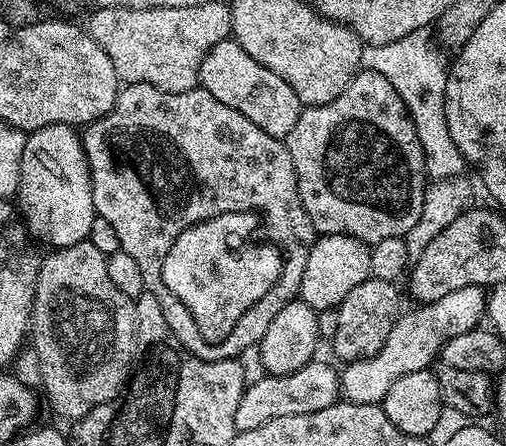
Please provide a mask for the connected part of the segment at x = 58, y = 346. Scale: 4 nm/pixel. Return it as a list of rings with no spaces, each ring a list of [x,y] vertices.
[[[79,241],[49,254],[38,271],[30,349],[32,345],[40,364],[40,385],[49,407],[75,423],[125,388],[138,353],[136,307],[133,298],[114,287],[106,271],[106,254],[94,243]]]

